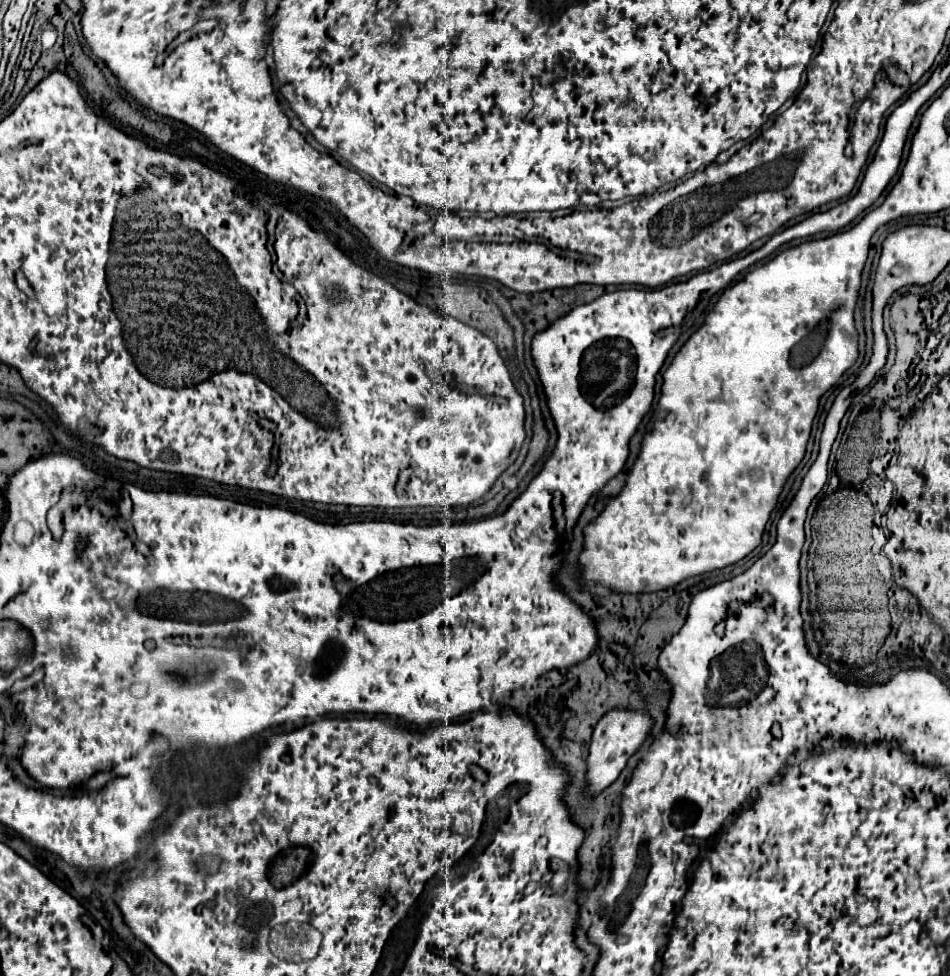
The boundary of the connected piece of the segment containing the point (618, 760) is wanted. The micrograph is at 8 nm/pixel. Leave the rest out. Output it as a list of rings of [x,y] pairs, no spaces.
[[[611,710],[607,712],[599,724],[593,730],[591,738],[591,748],[589,748],[589,758],[587,758],[587,772],[585,772],[585,782],[587,782],[587,794],[597,796],[603,792],[625,768],[629,756],[643,744],[651,730],[653,720],[643,714],[643,712],[629,712],[629,710]]]

